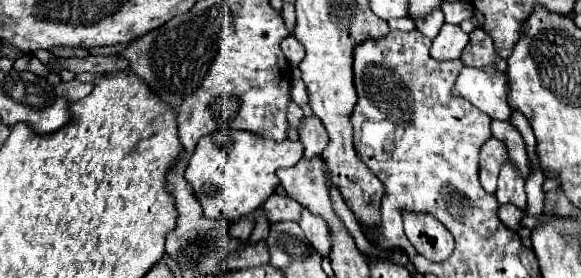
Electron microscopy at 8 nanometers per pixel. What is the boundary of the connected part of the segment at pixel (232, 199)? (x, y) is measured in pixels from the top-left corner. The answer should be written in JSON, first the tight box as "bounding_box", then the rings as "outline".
{"bounding_box":[185,130,303,220],"outline":[[[217,130],[209,136],[203,136],[195,148],[195,152],[189,158],[185,178],[193,186],[197,200],[203,206],[203,212],[207,218],[227,218],[227,220],[239,220],[243,216],[253,214],[257,208],[263,206],[263,202],[275,192],[279,186],[279,178],[275,176],[277,168],[295,166],[303,158],[303,144],[295,140],[267,140],[261,136],[255,136],[251,132],[243,130]]]}

